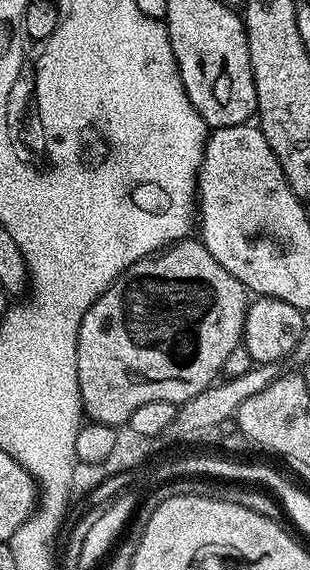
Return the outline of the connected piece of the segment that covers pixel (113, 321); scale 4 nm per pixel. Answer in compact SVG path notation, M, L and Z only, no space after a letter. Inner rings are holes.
M181 238L179 241L163 248L159 253L153 253L147 259L139 259L136 263L133 263L104 290L102 297L98 297L98 301L94 301L94 305L90 305L90 309L82 317L82 325L78 333L78 345L76 346L78 389L80 390L80 405L83 414L91 422L105 423L120 429L123 428L123 423L125 426L131 420L134 409L138 409L144 403L161 399L179 405L190 401L190 397L202 393L221 378L226 365L226 357L230 357L230 353L234 353L234 349L241 346L244 338L244 322L248 312L250 292L230 272L222 269L222 265L218 265L218 261L214 261L214 257L204 248L203 243L195 238L192 239Z

